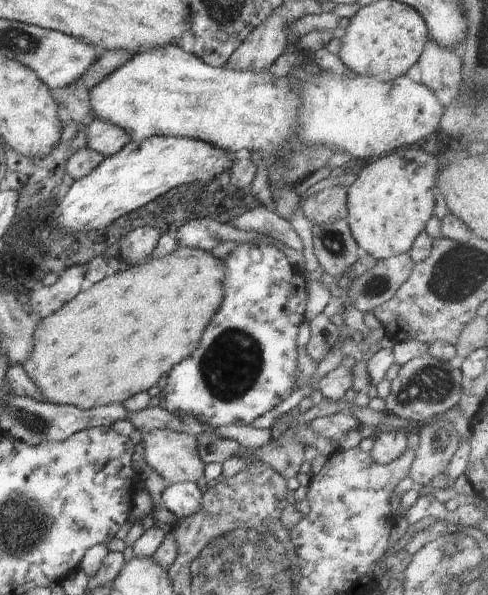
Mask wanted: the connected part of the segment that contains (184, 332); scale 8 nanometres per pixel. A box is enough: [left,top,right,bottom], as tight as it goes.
[22,247,224,410]

